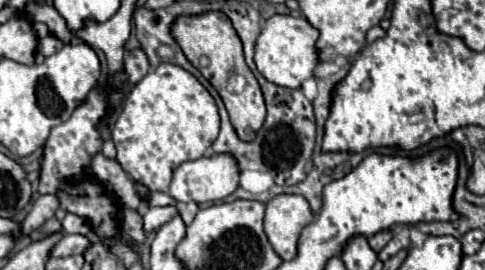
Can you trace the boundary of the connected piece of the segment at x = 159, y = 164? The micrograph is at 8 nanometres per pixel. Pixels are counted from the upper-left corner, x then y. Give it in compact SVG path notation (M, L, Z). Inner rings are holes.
M161 63L129 91L111 139L117 147L119 165L133 181L147 185L151 191L167 193L173 169L207 155L217 133L219 113L209 91L185 69Z

